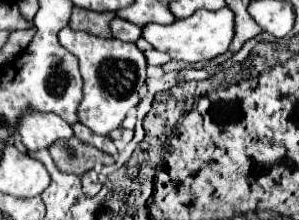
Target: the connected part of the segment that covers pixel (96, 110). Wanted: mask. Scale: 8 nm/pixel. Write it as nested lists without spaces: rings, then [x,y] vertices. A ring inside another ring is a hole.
[[[69,26],[63,28],[63,46],[79,58],[83,76],[83,102],[79,104],[79,122],[91,128],[95,134],[109,134],[119,128],[131,108],[139,104],[139,88],[145,84],[145,56],[135,44],[121,42],[117,38],[101,38],[89,32],[75,32]]]

